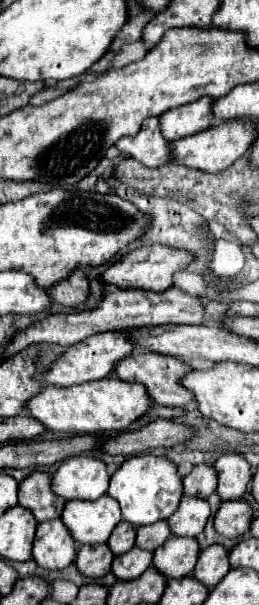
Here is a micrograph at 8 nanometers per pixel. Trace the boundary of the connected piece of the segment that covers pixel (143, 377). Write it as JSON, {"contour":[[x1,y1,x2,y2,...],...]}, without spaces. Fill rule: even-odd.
{"contour":[[134,351,132,355,124,357,122,361,118,361,118,365,114,367,114,377,128,381,128,383,140,383,146,387,148,397,158,403,158,405,168,405,168,407,184,407,186,403,194,401,192,393,188,389,184,389,182,385,178,385,178,381,190,371,190,367,186,363,180,363,174,357,166,357,160,353,142,353,142,351]]}

